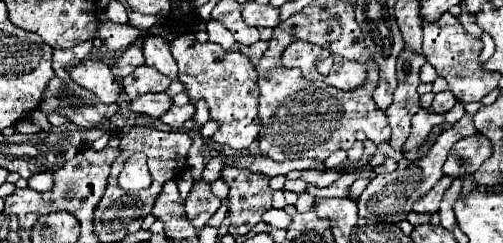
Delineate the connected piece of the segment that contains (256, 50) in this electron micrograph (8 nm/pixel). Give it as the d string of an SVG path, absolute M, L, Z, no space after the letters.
M260 39L260 41L256 41L256 43L250 45L250 47L242 45L242 47L240 47L240 53L246 55L252 65L258 65L258 61L262 59L262 53L264 53L266 49L268 49L268 41L262 41L262 39Z

